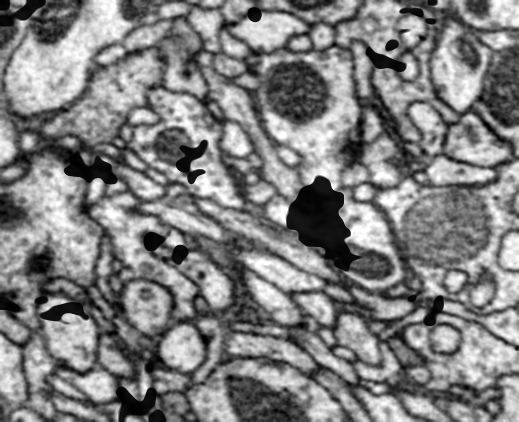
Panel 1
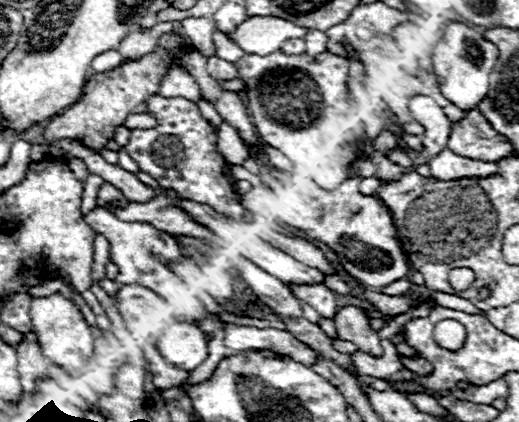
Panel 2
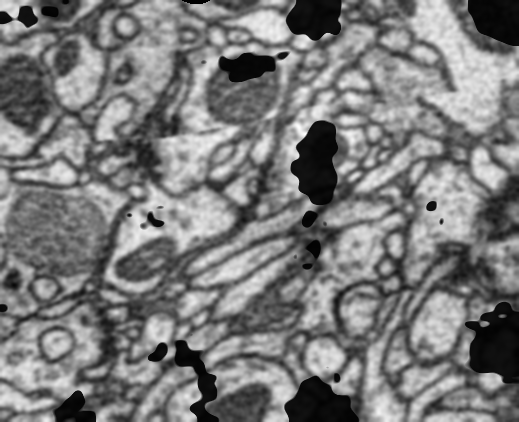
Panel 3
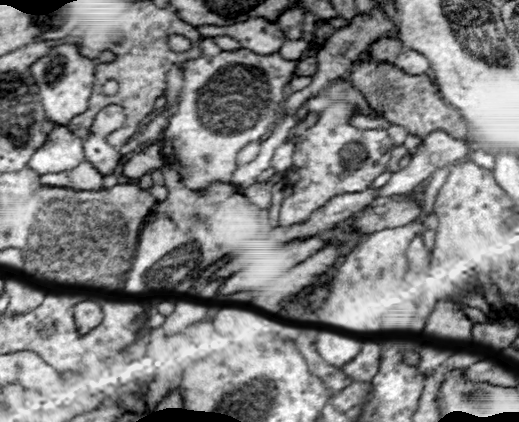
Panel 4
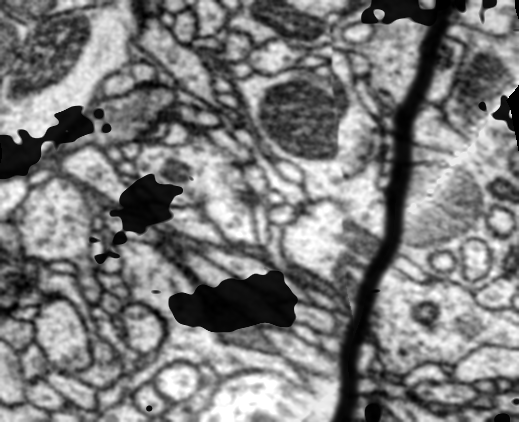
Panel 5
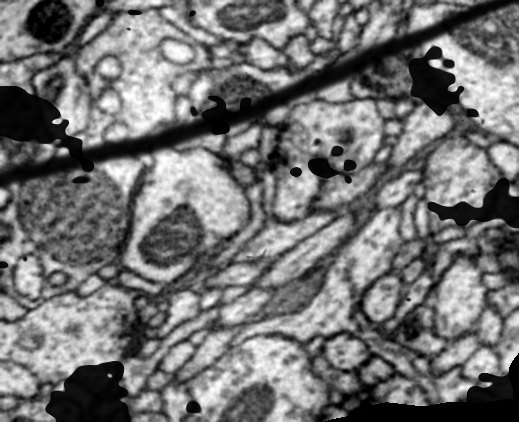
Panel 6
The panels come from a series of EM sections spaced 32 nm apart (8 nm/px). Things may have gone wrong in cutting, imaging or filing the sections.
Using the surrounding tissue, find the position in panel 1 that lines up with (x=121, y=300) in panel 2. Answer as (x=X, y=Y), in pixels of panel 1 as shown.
(x=126, y=295)

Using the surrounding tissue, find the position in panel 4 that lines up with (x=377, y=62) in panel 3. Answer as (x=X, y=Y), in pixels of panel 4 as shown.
(x=366, y=70)

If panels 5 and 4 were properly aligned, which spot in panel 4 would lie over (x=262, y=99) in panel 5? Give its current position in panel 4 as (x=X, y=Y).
(x=272, y=80)

